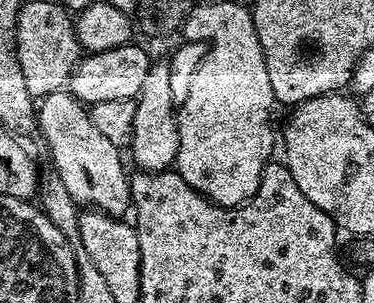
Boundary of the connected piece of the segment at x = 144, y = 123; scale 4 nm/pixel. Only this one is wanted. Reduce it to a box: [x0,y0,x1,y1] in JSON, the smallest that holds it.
[130,62,178,171]

